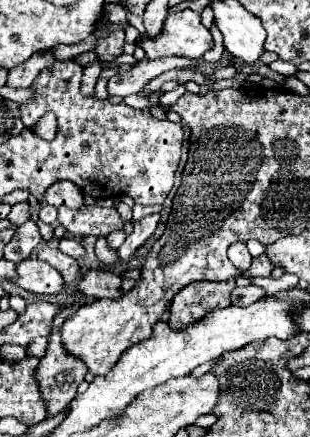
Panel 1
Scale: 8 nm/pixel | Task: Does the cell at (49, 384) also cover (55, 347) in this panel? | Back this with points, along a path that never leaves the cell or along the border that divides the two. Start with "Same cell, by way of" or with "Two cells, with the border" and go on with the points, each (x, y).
Same cell, by way of (47, 382)

